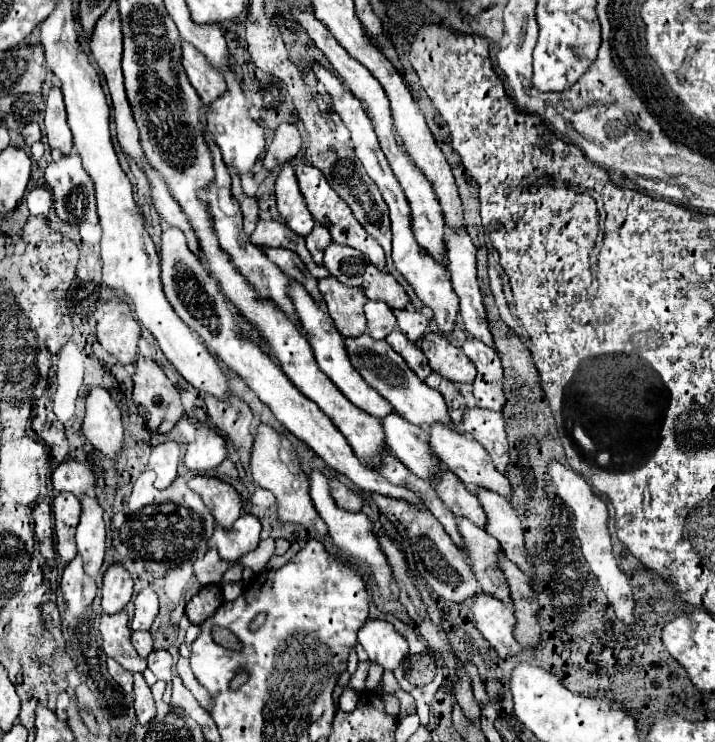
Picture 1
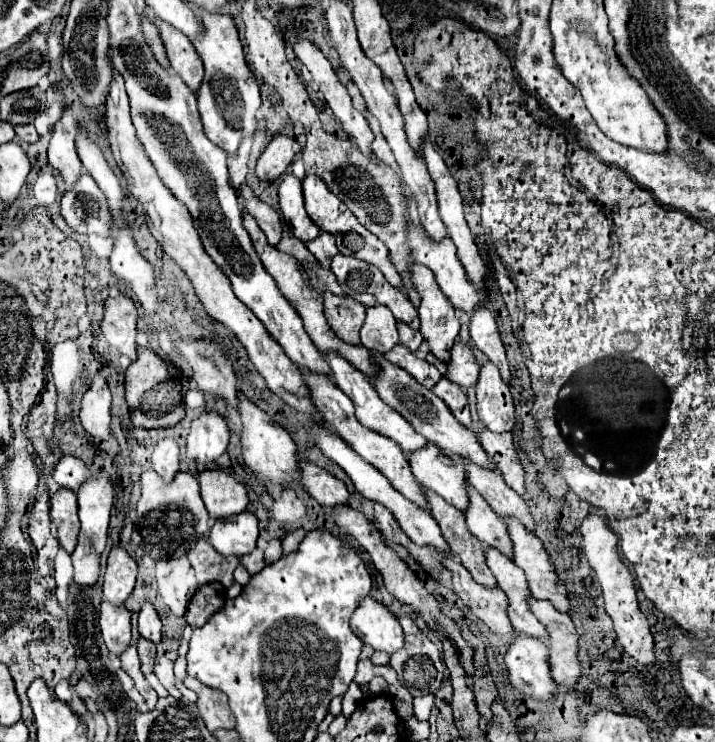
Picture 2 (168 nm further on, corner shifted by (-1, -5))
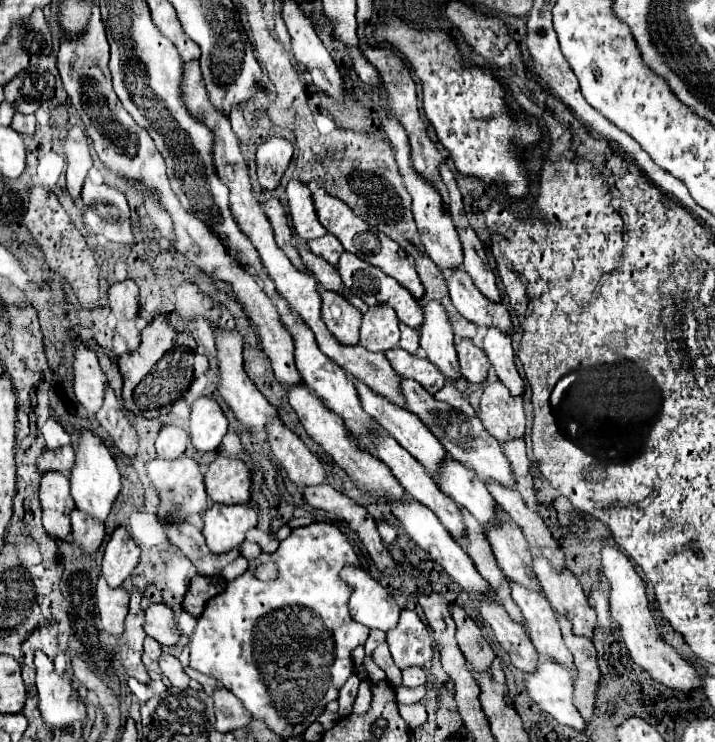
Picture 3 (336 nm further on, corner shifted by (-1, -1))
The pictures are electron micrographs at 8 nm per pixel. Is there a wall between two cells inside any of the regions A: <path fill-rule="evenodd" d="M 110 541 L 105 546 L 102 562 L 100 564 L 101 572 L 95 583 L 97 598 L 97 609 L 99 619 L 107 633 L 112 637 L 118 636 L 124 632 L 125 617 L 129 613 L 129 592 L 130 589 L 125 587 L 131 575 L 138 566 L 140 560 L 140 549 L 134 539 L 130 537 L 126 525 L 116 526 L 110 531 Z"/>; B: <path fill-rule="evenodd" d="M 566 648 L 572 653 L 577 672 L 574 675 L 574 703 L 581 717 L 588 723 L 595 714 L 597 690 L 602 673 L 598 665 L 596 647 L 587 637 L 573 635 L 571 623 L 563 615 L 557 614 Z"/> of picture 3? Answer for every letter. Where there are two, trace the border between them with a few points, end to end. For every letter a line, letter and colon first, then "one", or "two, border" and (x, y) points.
A: two, border (100, 574), (110, 586), (124, 585)
B: one

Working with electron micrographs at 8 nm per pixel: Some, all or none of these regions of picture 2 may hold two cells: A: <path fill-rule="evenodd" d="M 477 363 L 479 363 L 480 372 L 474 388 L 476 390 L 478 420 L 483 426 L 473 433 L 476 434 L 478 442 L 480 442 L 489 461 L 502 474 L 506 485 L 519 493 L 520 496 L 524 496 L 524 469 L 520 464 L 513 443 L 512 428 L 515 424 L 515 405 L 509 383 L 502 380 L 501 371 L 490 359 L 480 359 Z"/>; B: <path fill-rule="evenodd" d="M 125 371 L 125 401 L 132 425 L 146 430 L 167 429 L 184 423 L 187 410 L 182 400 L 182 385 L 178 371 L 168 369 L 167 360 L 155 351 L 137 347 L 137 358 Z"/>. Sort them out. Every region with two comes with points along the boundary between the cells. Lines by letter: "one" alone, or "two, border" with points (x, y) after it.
A: two, border (483, 426), (485, 425), (497, 432), (505, 430), (511, 432)
B: one

